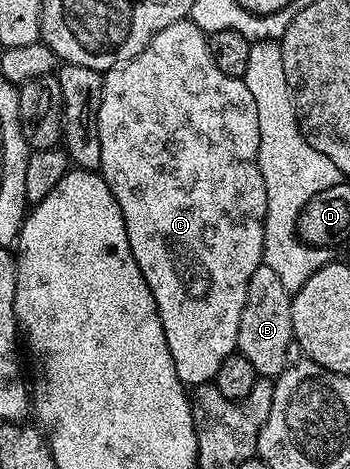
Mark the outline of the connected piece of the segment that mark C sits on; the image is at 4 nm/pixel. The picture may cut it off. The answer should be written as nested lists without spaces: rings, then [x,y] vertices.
[[[189,18],[175,22],[159,30],[147,42],[147,46],[135,58],[104,73],[103,94],[99,102],[97,125],[99,126],[100,173],[107,182],[115,202],[123,210],[123,222],[127,226],[127,238],[131,242],[131,254],[155,298],[159,310],[159,322],[163,322],[163,334],[167,334],[167,350],[171,350],[171,362],[175,362],[175,374],[186,386],[208,384],[216,381],[219,366],[228,356],[237,352],[239,322],[243,318],[243,306],[247,300],[247,286],[251,274],[262,264],[264,246],[264,220],[267,214],[267,186],[257,165],[259,150],[259,115],[250,90],[240,76],[228,76],[211,62],[206,33]]]

